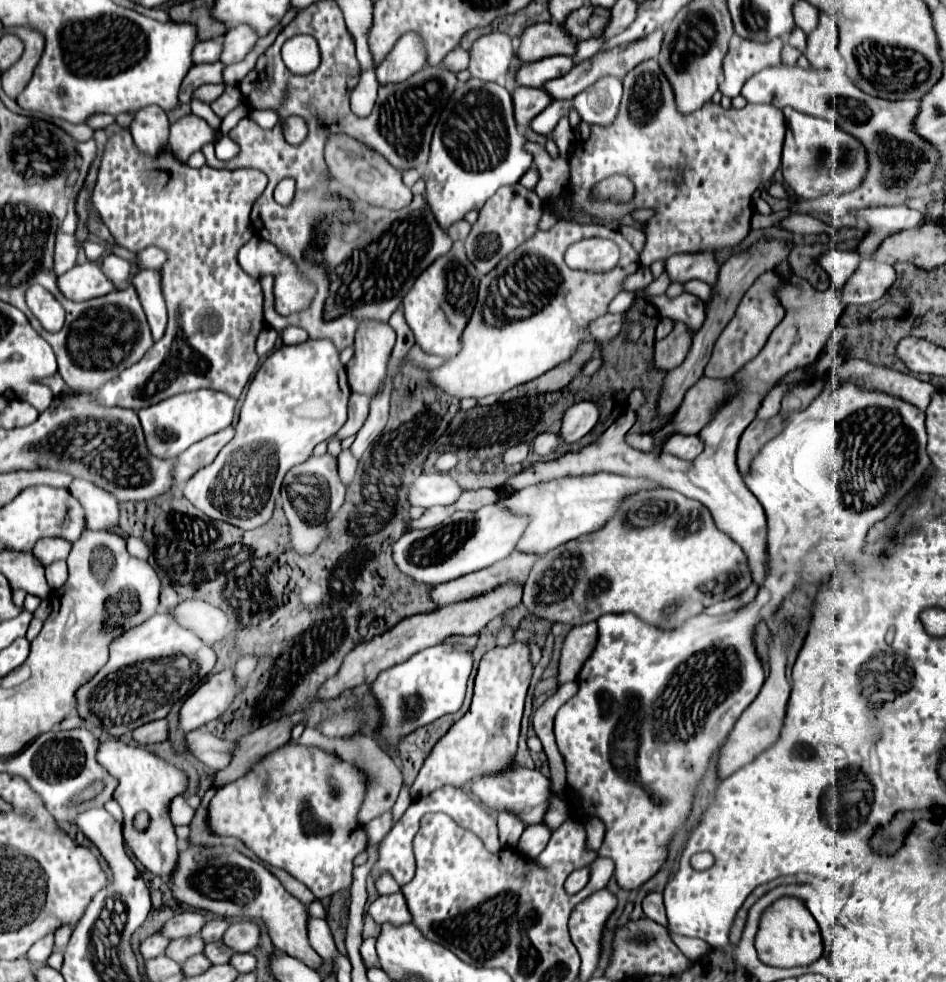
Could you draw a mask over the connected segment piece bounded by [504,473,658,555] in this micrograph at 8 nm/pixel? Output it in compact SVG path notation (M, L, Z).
M598 473L590 477L554 479L550 483L538 483L534 487L514 491L510 497L504 499L504 507L516 515L530 517L524 535L516 543L516 551L526 555L544 555L570 539L576 539L590 531L598 531L598 527L602 527L602 523L610 519L610 515L614 515L620 499L638 489L650 487L658 487L658 483L650 479L630 479L614 473Z

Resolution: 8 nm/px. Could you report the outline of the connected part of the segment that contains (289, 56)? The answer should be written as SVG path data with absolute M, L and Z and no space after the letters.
M296 35L288 39L282 47L282 59L292 73L308 75L316 71L320 65L320 49L316 39L310 35Z

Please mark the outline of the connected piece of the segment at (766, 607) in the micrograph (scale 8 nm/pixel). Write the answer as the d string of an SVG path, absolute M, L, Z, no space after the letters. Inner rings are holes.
M830 371L828 375L828 383L824 385L822 393L810 403L808 409L788 415L786 427L784 431L774 437L770 443L766 443L762 447L762 451L758 453L758 457L752 463L750 475L744 477L746 487L756 495L756 499L760 501L760 505L764 507L766 513L766 553L768 553L768 569L766 569L766 579L758 589L758 595L754 597L752 603L748 603L746 607L740 607L738 611L726 613L726 615L718 615L718 617L710 617L710 615L698 615L694 619L688 619L684 623L684 627L680 627L678 631L662 631L656 627L650 627L648 623L638 621L636 615L632 613L622 613L622 615L602 615L598 619L598 627L600 627L600 637L598 637L598 647L594 649L594 653L590 655L590 659L584 663L580 675L578 675L578 693L576 697L572 697L568 703L564 703L560 707L560 711L556 713L554 719L554 735L556 735L556 745L558 751L564 757L564 765L566 765L566 787L568 787L568 797L570 797L570 817L574 821L586 821L586 817L598 817L604 827L606 827L606 841L602 841L602 847L598 849L600 857L610 857L616 863L616 883L622 889L636 889L642 883L646 883L652 875L656 875L656 871L666 863L668 853L670 853L670 841L674 839L674 835L678 833L678 829L686 823L690 811L692 811L692 803L696 797L696 787L702 781L708 763L714 755L714 751L718 751L718 747L726 741L726 737L730 735L730 731L734 729L738 717L742 715L742 711L756 699L756 695L762 689L764 683L764 667L762 661L756 653L754 647L754 627L776 615L776 611L780 609L780 605L784 603L784 599L794 593L800 585L804 583L820 583L822 579L826 579L832 569L842 563L842 559L838 559L838 553L834 549L838 547L846 547L846 549L854 549L860 551L864 541L866 541L866 533L868 529L876 523L886 519L896 505L916 487L916 483L924 477L926 469L930 467L930 459L926 455L926 431L924 431L924 411L920 411L916 405L884 393L884 391L868 391L862 387L856 387L854 383L842 383L842 377L836 371Z

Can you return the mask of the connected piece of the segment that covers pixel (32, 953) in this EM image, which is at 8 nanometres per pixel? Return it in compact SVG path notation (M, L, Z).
M50 933L50 935L38 939L38 941L30 947L30 951L28 951L26 957L28 957L32 963L34 963L34 961L46 961L46 959L50 957L50 953L52 953L52 947L54 947L54 935Z

